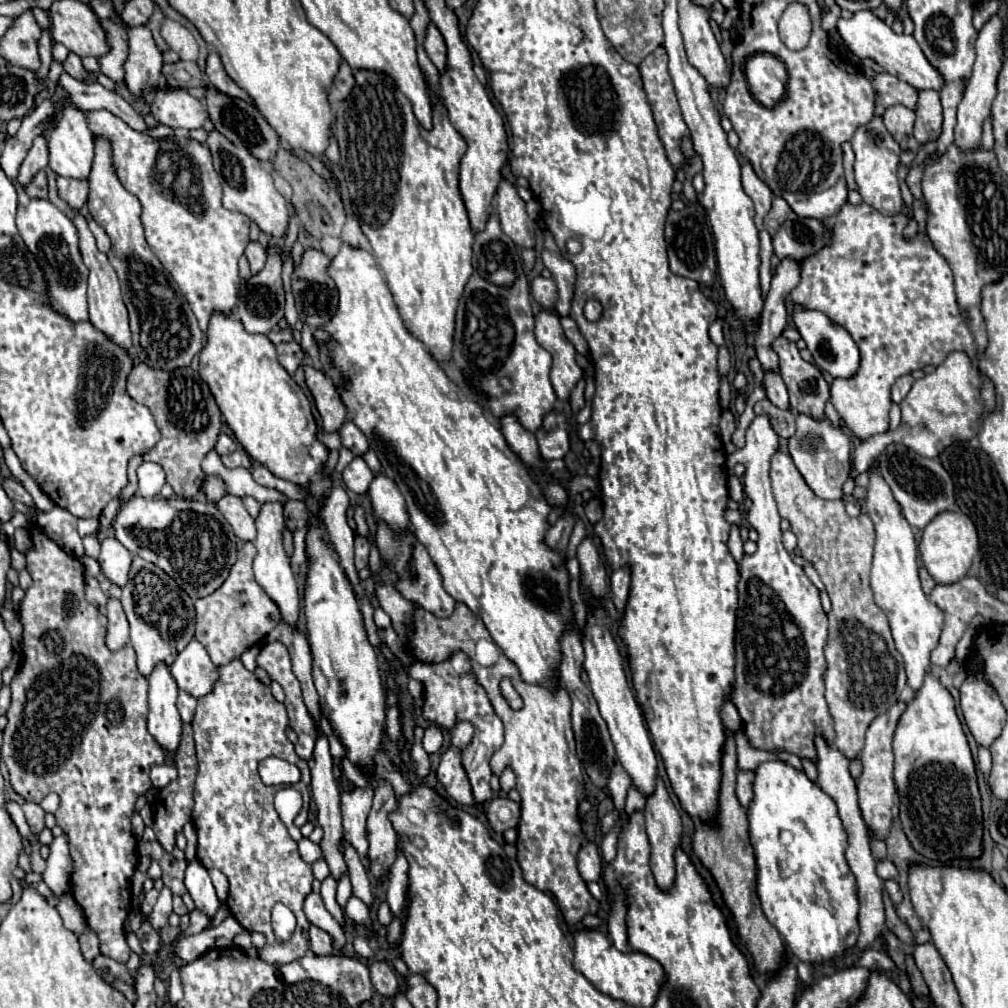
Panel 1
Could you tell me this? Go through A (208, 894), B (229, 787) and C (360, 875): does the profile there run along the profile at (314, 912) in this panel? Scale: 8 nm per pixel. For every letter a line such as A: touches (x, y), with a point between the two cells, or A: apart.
A: apart
B: touches (303, 910)
C: apart

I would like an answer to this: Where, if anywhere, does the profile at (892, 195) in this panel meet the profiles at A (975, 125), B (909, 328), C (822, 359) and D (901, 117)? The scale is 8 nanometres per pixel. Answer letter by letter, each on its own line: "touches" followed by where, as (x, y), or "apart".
A: apart
B: touches (879, 211)
C: apart
D: touches (893, 138)

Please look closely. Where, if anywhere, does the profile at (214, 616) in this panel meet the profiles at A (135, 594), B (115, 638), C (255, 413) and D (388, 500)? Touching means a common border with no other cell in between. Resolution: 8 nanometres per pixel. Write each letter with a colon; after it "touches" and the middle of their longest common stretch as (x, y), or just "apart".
A: touches (194, 619)
B: apart
C: apart
D: apart

